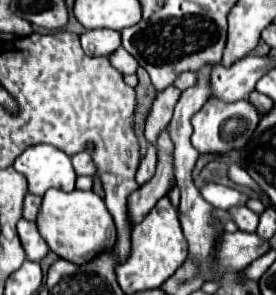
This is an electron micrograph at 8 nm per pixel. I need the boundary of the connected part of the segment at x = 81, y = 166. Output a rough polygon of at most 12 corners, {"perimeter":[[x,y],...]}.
{"perimeter":[[93,146],[71,156],[73,168],[81,174],[95,176]]}

